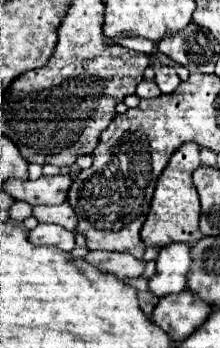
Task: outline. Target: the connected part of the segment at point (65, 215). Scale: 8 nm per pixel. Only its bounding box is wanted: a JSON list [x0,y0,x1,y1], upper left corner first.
[32,201,78,231]

